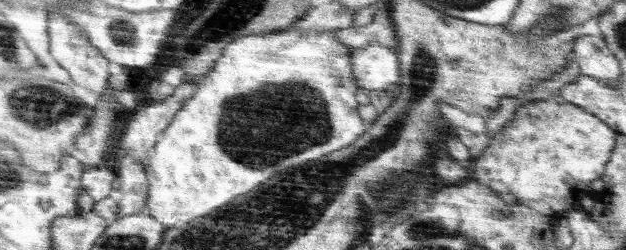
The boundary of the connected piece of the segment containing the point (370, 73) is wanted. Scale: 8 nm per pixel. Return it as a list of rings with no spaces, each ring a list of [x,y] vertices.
[[[371,42],[354,50],[353,75],[363,91],[384,90],[401,77],[398,52]]]

